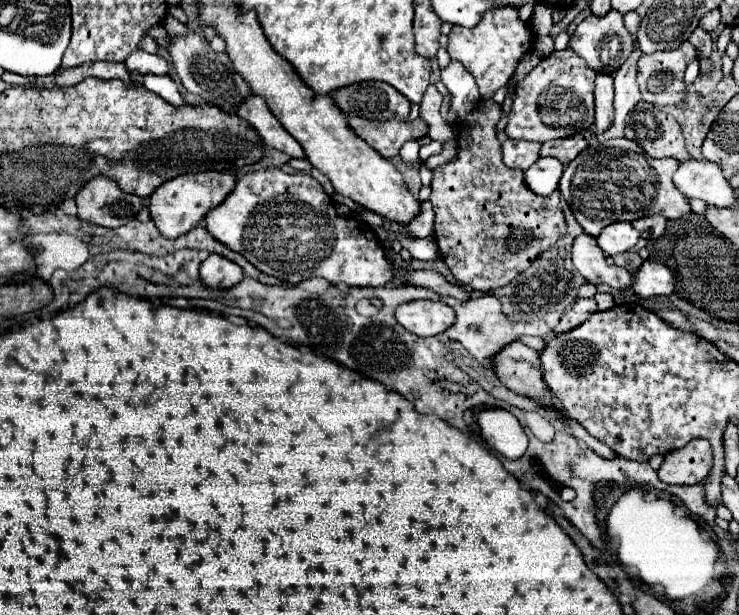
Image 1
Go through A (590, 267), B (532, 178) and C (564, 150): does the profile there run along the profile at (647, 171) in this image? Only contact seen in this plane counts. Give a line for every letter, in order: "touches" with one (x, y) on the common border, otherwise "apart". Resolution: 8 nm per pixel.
A: touches (590, 234)
B: touches (559, 177)
C: touches (580, 152)

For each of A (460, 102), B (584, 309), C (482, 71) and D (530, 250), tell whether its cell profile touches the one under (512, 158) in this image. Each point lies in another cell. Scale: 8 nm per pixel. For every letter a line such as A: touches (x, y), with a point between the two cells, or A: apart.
A: apart
B: apart
C: apart
D: touches (506, 164)

